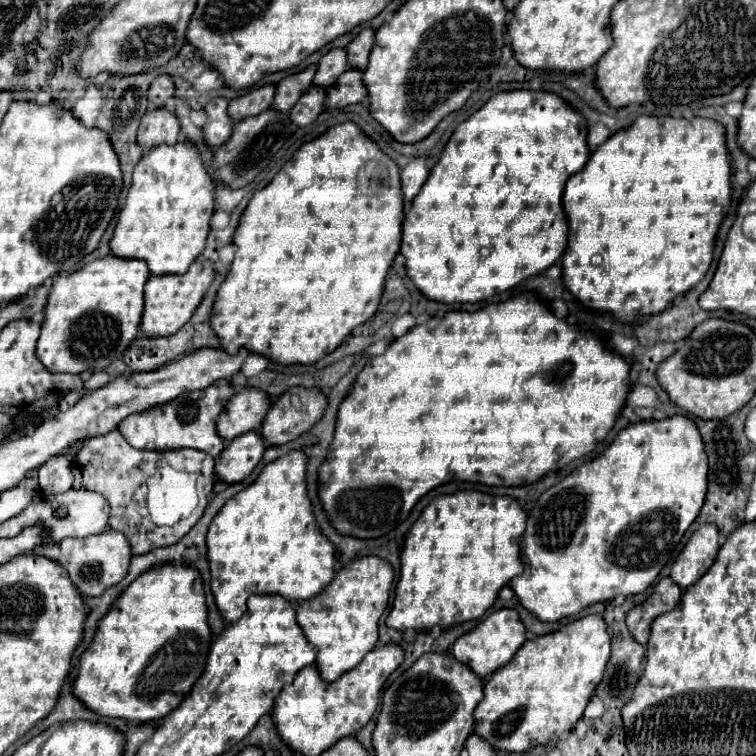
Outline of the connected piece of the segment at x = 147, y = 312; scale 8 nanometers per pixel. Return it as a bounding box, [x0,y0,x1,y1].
[140,259,214,337]

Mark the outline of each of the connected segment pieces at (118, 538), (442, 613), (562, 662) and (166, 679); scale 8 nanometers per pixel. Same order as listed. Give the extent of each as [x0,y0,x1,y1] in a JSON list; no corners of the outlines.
[[58,531,132,597],[386,491,526,631],[472,615,610,753],[72,565,212,723]]

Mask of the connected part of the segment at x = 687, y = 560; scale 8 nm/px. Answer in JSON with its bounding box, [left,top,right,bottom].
[670,525,720,589]

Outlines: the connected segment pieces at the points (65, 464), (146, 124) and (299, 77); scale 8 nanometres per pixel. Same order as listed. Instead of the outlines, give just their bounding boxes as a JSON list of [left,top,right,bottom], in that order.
[[38,455,72,495],[136,109,180,151],[272,65,316,111]]

